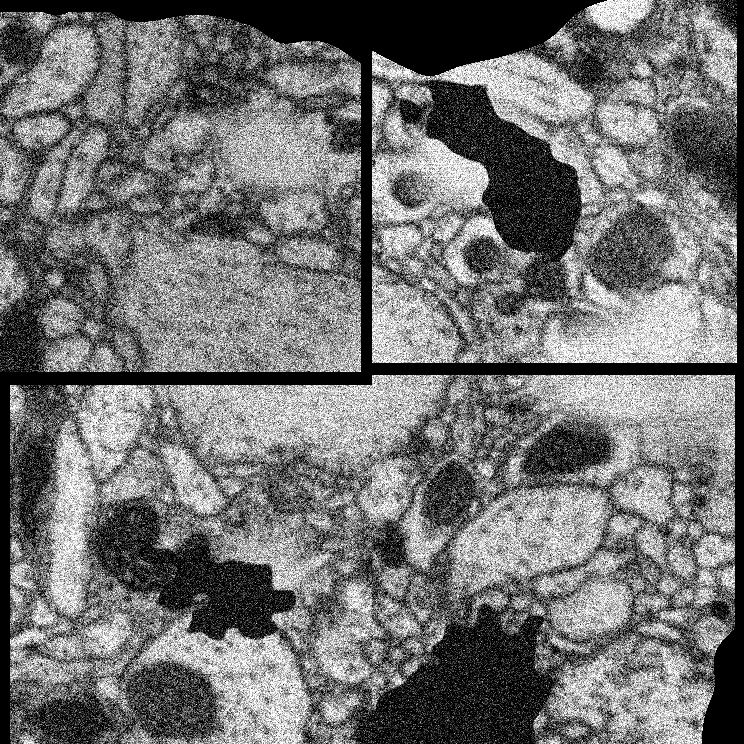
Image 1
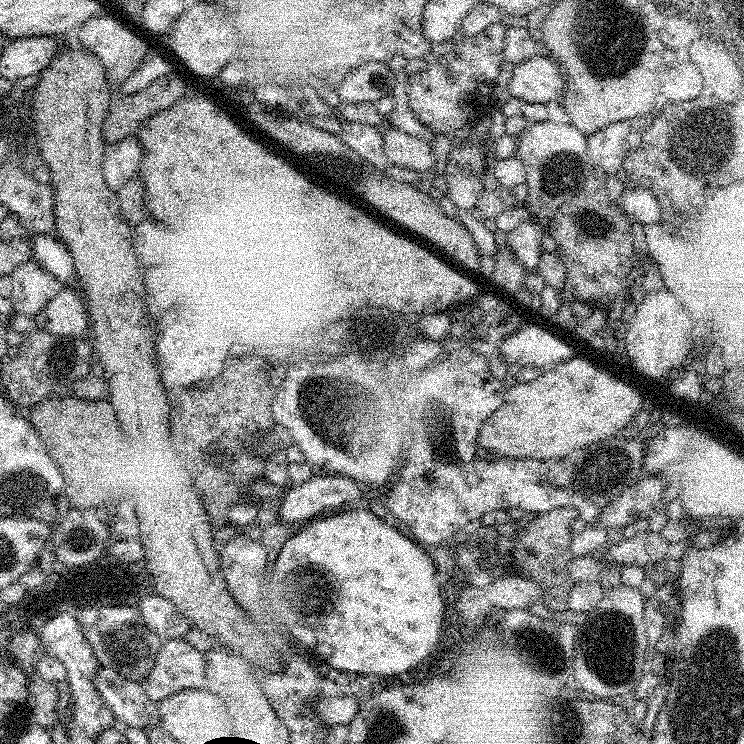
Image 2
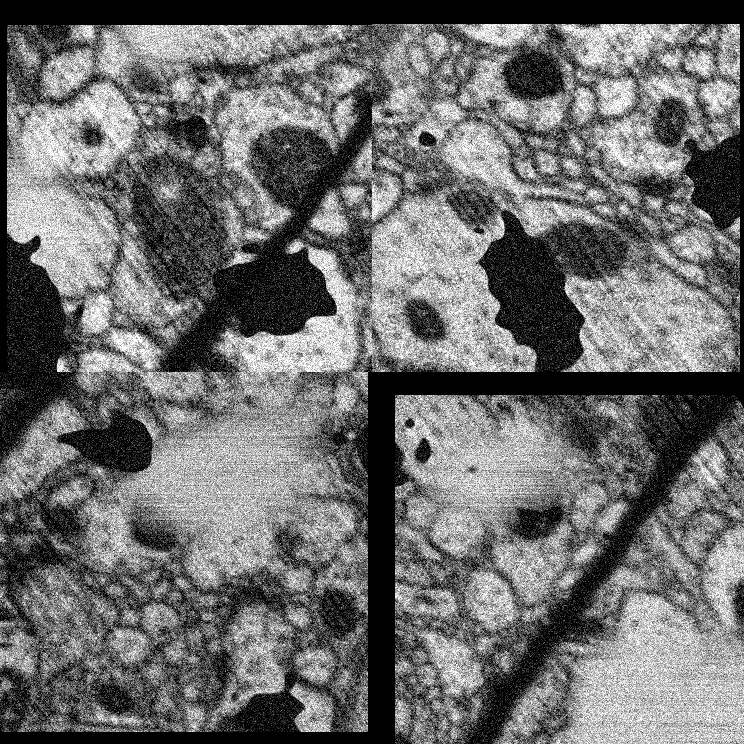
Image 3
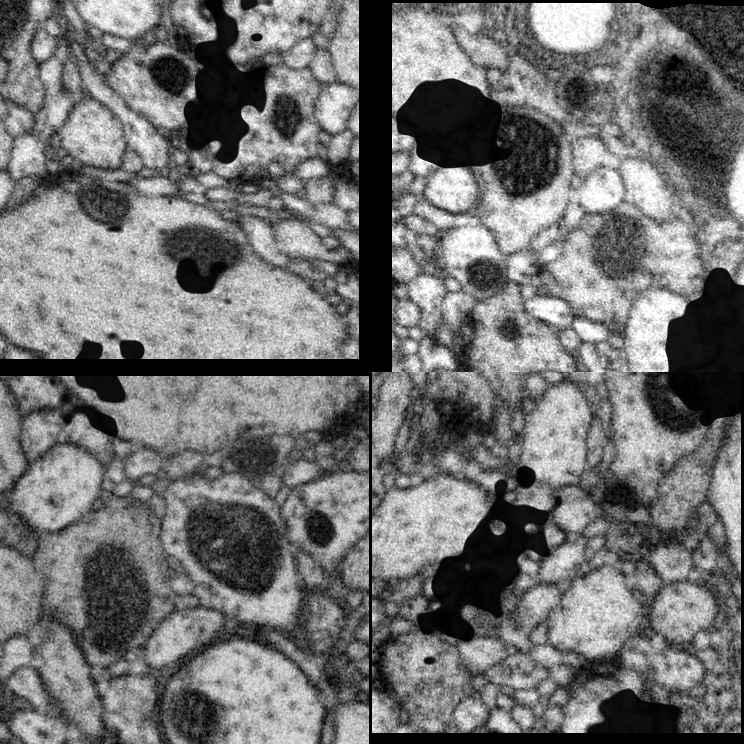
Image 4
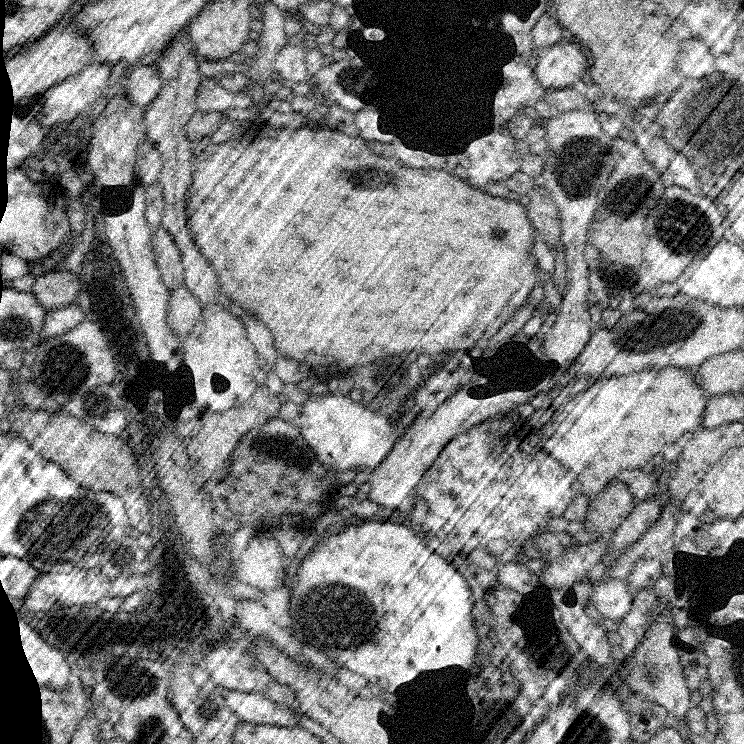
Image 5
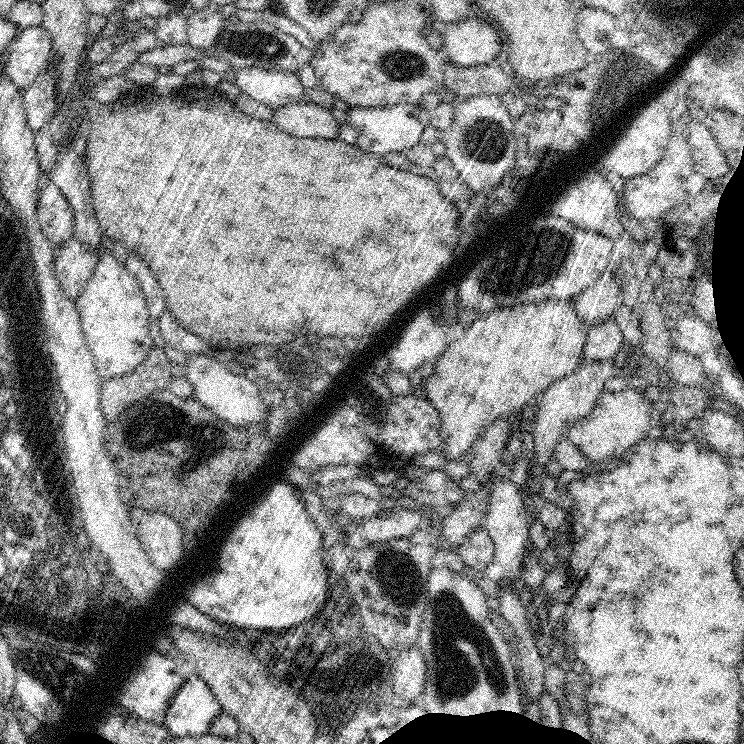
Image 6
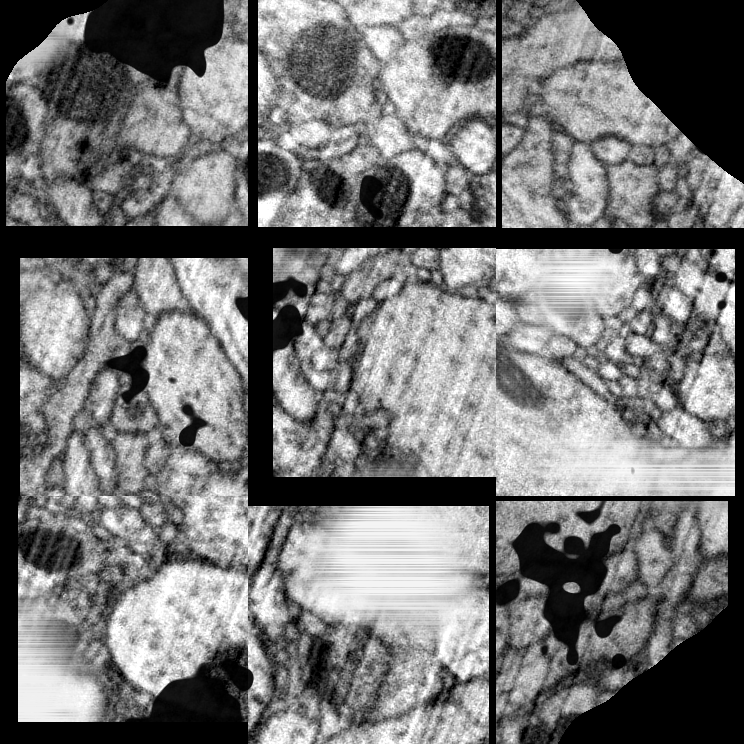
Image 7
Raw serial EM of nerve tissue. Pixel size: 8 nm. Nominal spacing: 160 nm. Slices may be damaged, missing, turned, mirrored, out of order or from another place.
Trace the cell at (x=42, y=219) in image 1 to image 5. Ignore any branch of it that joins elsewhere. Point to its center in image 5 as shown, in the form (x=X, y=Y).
(x=142, y=86)

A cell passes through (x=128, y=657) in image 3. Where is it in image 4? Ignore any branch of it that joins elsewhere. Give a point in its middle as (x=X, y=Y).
(x=471, y=713)

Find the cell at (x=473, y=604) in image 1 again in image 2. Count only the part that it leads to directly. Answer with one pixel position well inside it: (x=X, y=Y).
(x=541, y=555)

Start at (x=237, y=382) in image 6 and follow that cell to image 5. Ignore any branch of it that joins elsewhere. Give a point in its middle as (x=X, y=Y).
(x=343, y=435)

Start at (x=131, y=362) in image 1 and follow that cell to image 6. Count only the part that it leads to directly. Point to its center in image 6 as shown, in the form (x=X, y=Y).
(x=154, y=299)

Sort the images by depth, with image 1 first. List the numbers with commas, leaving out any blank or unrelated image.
1, 6, 5, 7, 2, 4, 3

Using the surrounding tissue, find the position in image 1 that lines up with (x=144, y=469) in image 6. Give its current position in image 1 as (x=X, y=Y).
(x=122, y=574)

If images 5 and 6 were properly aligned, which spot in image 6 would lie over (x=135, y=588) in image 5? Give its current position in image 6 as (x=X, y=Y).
(x=38, y=569)

